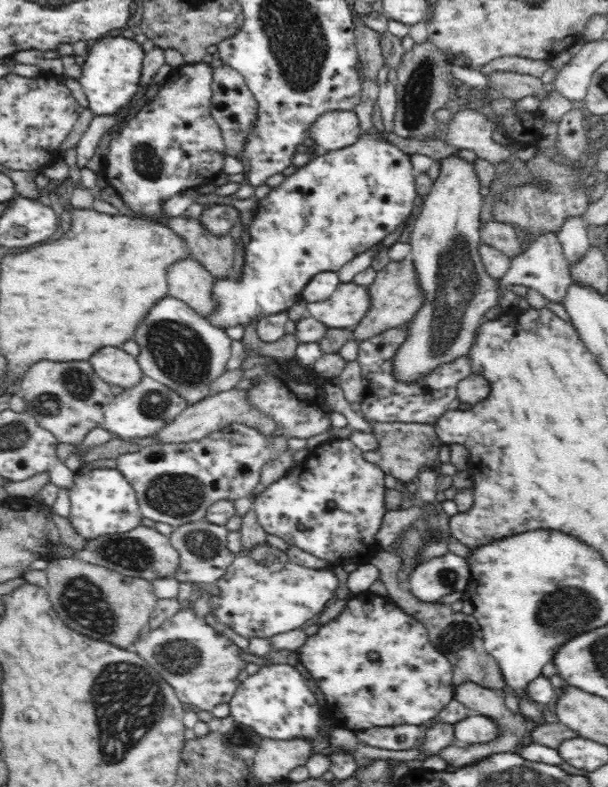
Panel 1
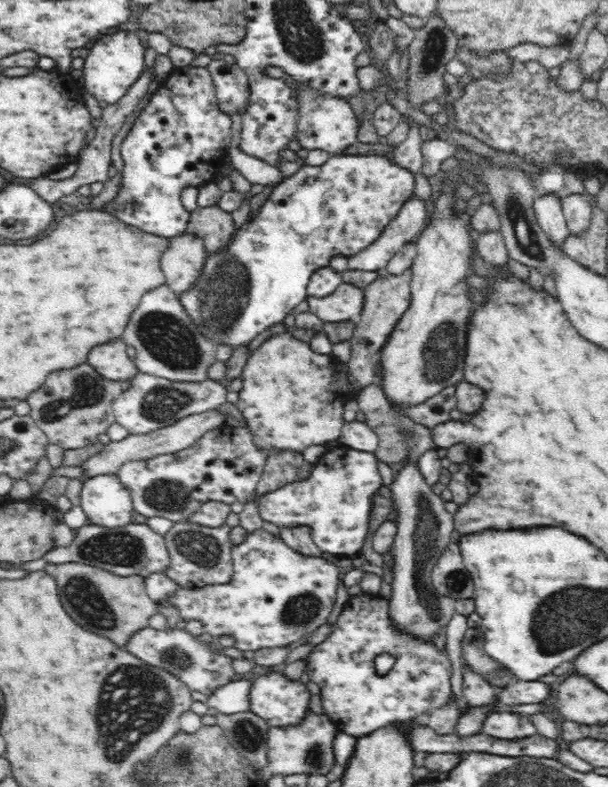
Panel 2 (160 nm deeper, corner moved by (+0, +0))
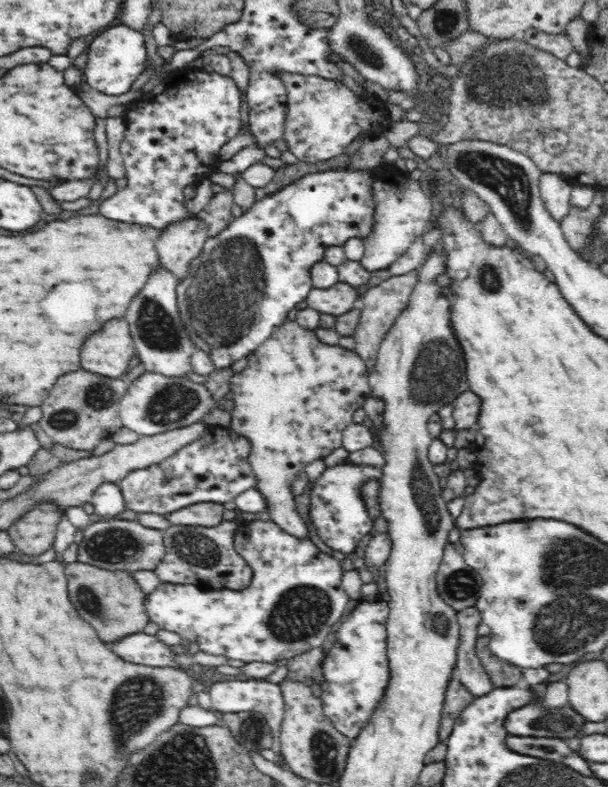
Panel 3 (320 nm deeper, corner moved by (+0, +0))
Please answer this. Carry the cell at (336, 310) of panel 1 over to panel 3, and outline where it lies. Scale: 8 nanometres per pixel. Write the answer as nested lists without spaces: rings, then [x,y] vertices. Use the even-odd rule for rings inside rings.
[[[338,281],[328,288],[313,286],[305,301],[315,311],[339,317],[354,310],[359,305],[360,296],[356,287]]]

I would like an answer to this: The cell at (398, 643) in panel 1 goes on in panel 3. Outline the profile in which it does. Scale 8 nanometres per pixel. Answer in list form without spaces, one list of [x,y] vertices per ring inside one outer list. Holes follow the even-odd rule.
[[[361,601],[353,612],[342,619],[335,628],[337,642],[326,656],[323,656],[323,675],[325,682],[322,684],[320,696],[324,714],[331,720],[333,726],[345,737],[352,740],[361,734],[361,728],[372,718],[378,704],[381,704],[386,696],[389,681],[392,679],[387,659],[387,617],[389,607],[384,601]]]

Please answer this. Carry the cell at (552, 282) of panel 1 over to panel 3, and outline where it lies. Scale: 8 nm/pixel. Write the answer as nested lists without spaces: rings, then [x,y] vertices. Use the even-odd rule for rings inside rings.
[[[543,172],[539,191],[544,208],[547,209],[550,218],[555,222],[562,222],[565,216],[569,214],[571,208],[572,186],[568,184],[565,176],[558,173]]]

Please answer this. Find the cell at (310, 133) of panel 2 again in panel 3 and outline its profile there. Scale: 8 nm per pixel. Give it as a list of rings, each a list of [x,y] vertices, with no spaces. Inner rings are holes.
[[[278,73],[287,88],[288,110],[285,120],[285,140],[288,151],[302,162],[322,162],[340,155],[358,136],[384,136],[391,126],[380,100],[374,96],[358,96],[345,84],[323,80],[318,76]]]

